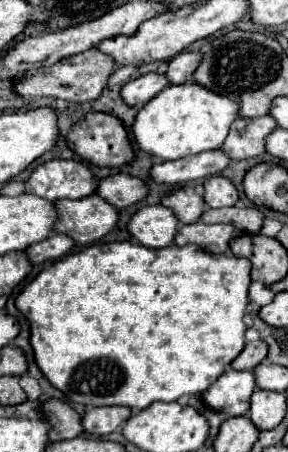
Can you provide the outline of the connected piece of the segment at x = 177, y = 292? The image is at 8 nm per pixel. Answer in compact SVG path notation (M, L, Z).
M114 241L104 245L90 245L80 253L66 255L58 259L56 263L44 267L16 297L16 307L26 315L30 321L30 343L34 347L34 357L42 373L48 377L48 381L64 391L74 403L82 405L124 405L132 409L146 409L154 401L176 401L182 395L194 395L204 393L228 367L230 363L240 355L240 351L246 345L244 333L244 315L248 307L248 287L250 287L250 269L252 263L248 259L240 259L234 255L214 255L208 251L202 251L200 247L178 247L170 245L166 249L148 249L142 245L134 245L132 241Z

